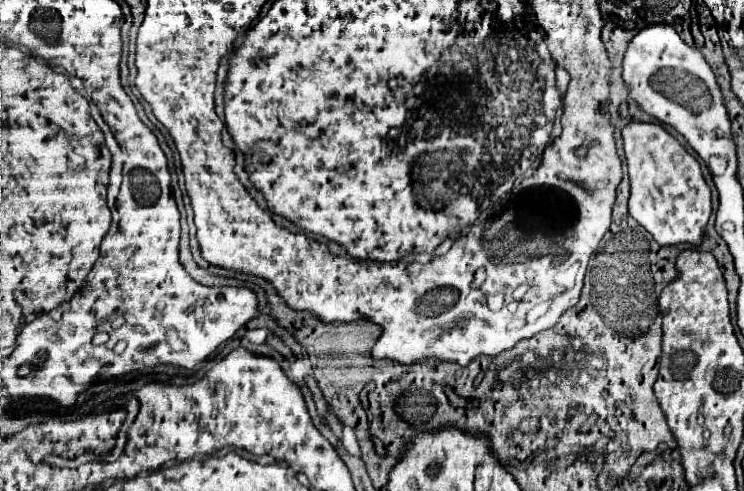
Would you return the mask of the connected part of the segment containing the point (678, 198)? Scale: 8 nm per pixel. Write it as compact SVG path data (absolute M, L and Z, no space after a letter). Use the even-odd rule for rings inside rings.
M630 122L622 130L622 140L630 174L630 216L662 246L682 242L698 246L712 212L710 188L702 176L698 160L654 122Z

